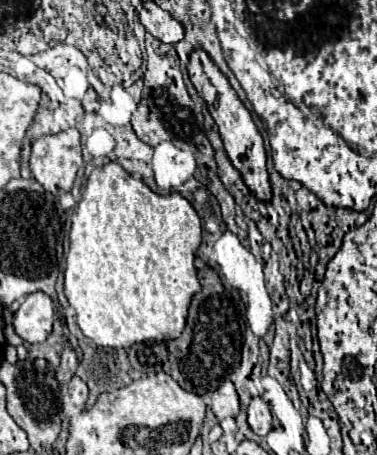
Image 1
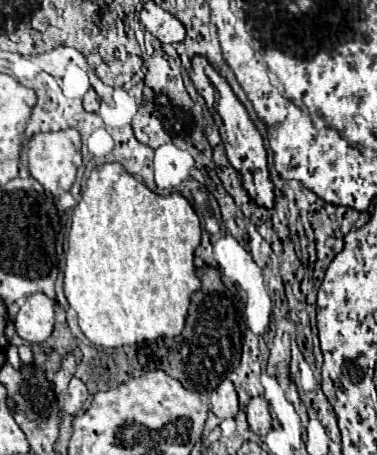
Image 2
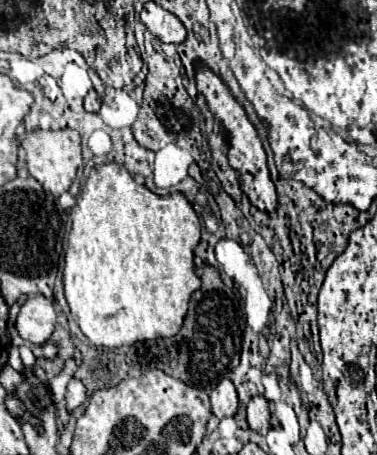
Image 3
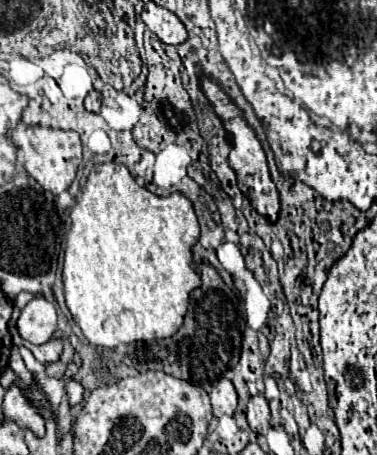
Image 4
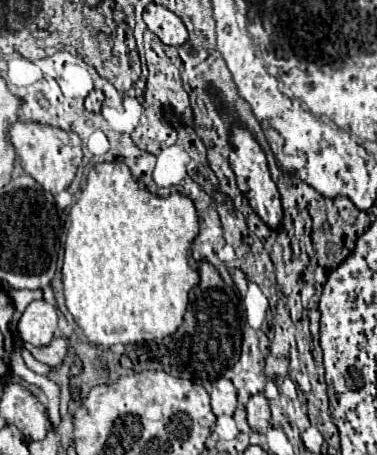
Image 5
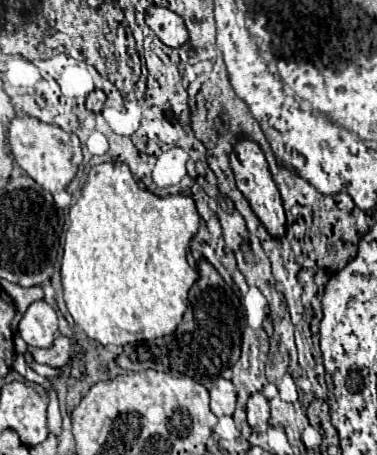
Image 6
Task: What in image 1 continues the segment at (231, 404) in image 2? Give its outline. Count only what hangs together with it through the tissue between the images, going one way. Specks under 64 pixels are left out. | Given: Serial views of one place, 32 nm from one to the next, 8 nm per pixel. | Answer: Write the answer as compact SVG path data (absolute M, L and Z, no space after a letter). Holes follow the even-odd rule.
M224 380L222 386L212 392L210 408L212 408L212 412L216 414L218 420L224 420L224 418L230 418L230 416L238 416L240 400L238 400L238 394L236 394L234 384L230 380Z

